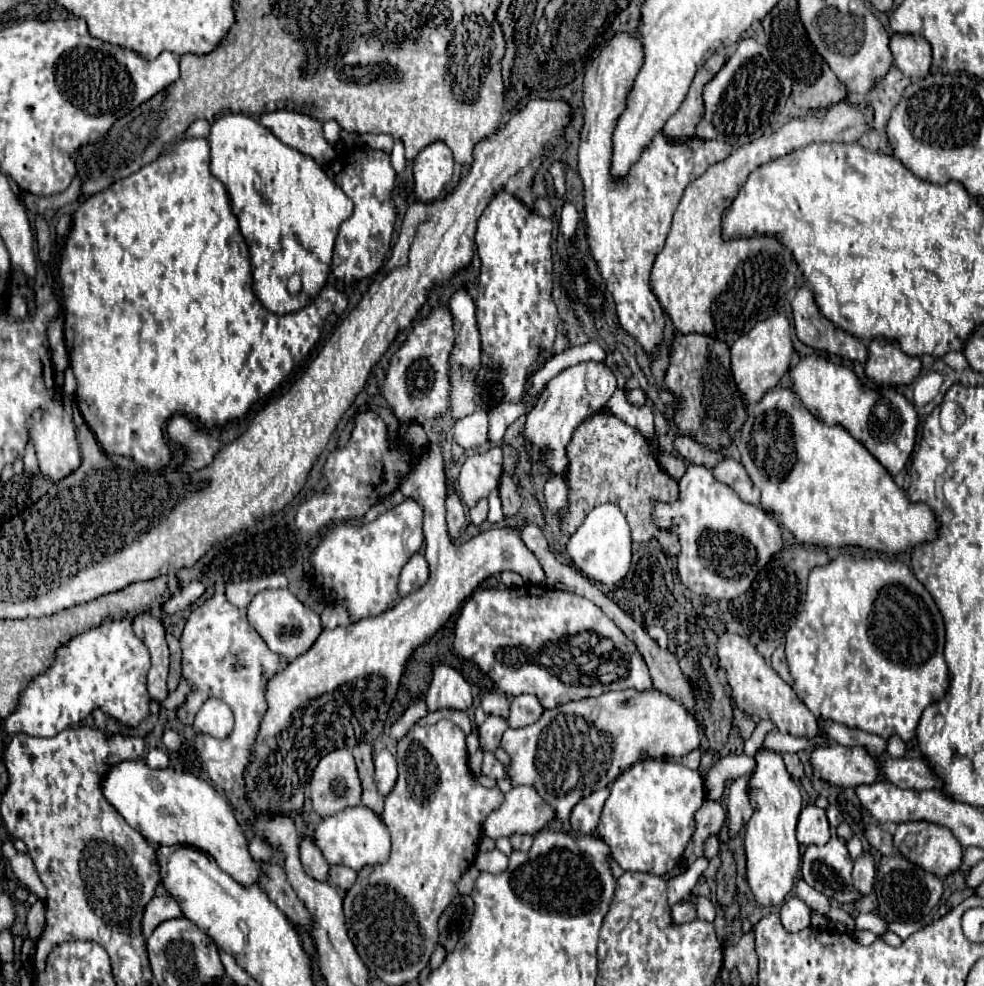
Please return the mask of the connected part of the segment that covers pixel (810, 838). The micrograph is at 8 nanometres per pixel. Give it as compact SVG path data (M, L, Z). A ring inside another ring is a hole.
M807 805L797 823L797 841L801 845L825 845L829 841L829 821L825 809Z

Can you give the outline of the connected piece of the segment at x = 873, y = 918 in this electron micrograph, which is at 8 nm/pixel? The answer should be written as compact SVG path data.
M875 913L855 915L855 917L853 917L853 925L855 925L855 929L869 929L869 931L873 931L875 935L887 931L885 921L883 921L879 915L875 915Z

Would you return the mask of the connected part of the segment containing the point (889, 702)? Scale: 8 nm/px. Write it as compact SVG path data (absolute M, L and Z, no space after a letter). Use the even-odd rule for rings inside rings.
M841 555L825 567L815 567L809 573L809 585L797 621L785 635L785 655L793 689L815 717L875 733L883 739L899 735L903 741L915 737L915 727L927 705L947 693L949 669L943 659L943 645L943 617L931 593L907 565L879 555Z

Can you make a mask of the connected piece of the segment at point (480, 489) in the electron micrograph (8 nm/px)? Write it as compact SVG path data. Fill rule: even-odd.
M493 447L481 455L467 457L457 481L459 495L467 507L473 507L479 499L489 497L489 493L497 489L501 479L501 463L503 453L499 447Z

